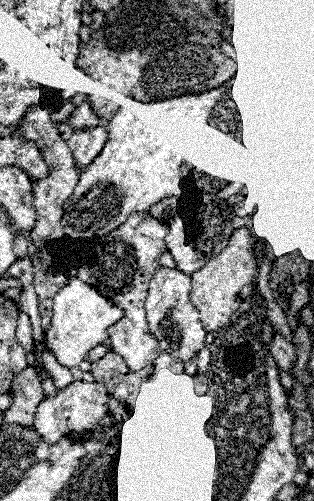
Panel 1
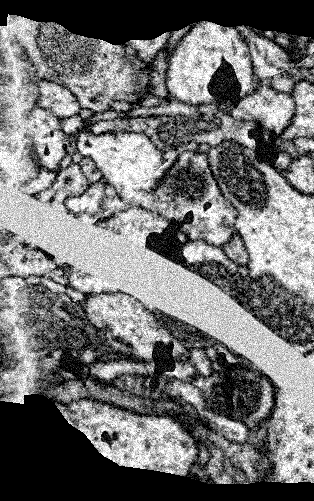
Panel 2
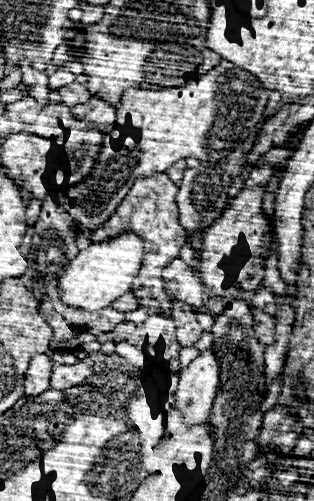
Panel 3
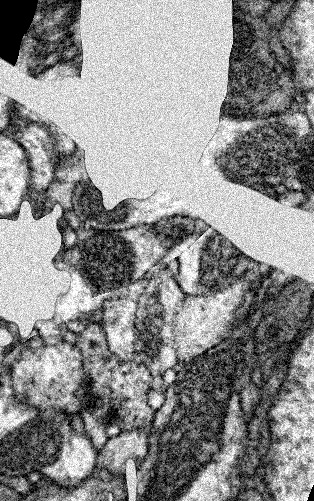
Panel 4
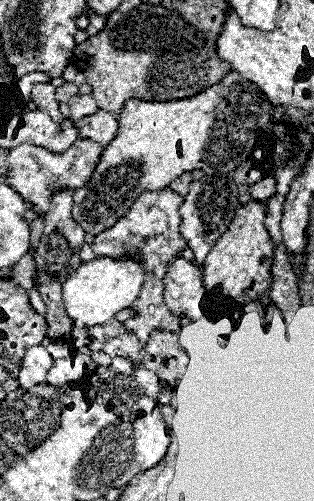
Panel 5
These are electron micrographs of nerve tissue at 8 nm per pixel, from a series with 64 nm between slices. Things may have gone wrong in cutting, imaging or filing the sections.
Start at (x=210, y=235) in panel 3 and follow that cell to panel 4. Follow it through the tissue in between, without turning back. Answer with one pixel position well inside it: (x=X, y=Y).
(x=199, y=324)

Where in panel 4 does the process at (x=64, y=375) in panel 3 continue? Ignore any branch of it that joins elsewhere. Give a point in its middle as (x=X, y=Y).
(x=53, y=377)

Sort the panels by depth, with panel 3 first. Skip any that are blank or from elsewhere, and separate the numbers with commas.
3, 5, 2, 1, 4

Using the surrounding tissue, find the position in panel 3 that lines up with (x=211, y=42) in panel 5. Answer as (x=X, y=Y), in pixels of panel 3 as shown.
(x=205, y=33)

